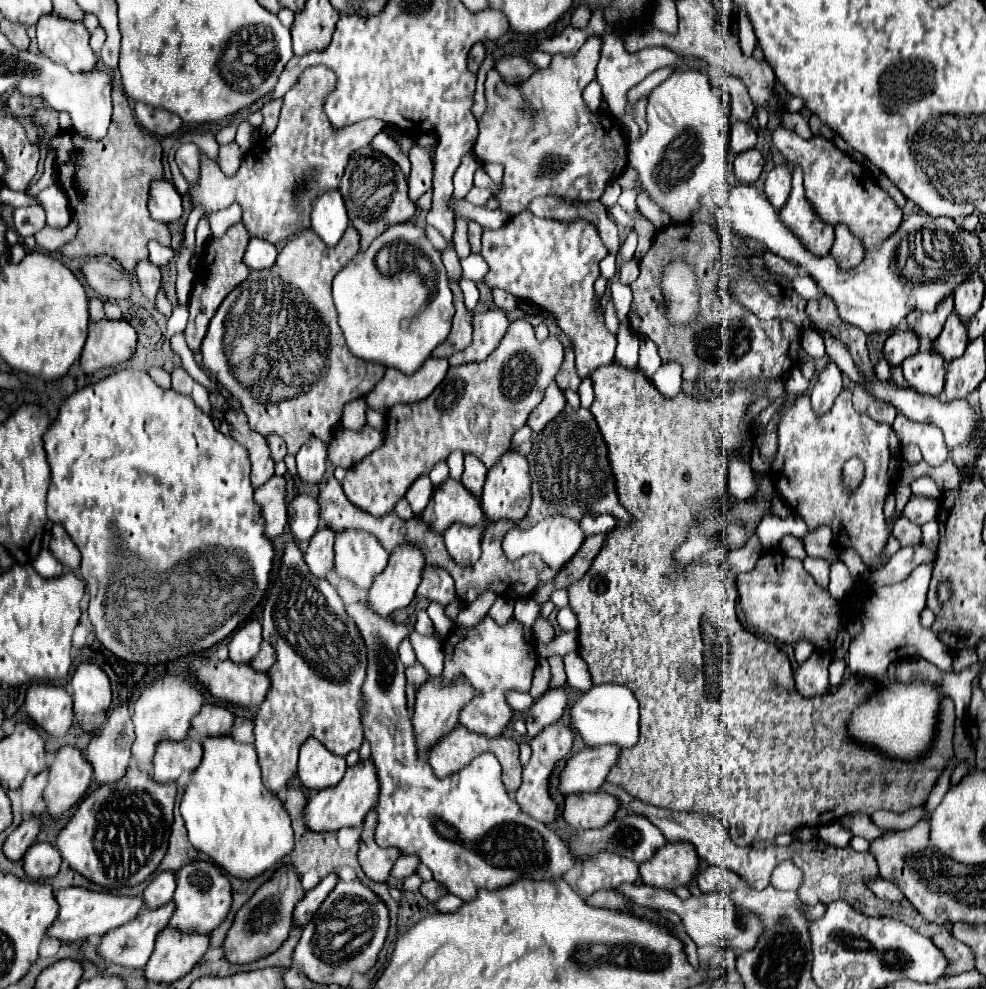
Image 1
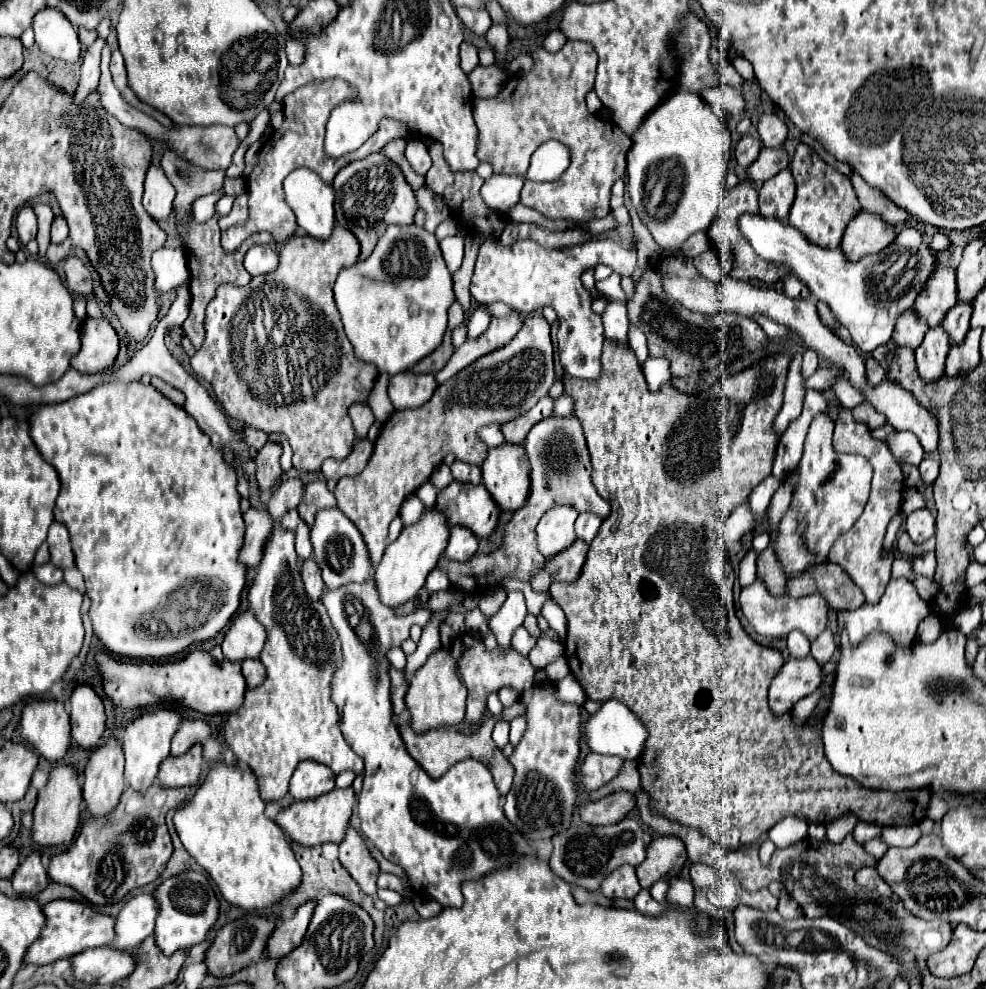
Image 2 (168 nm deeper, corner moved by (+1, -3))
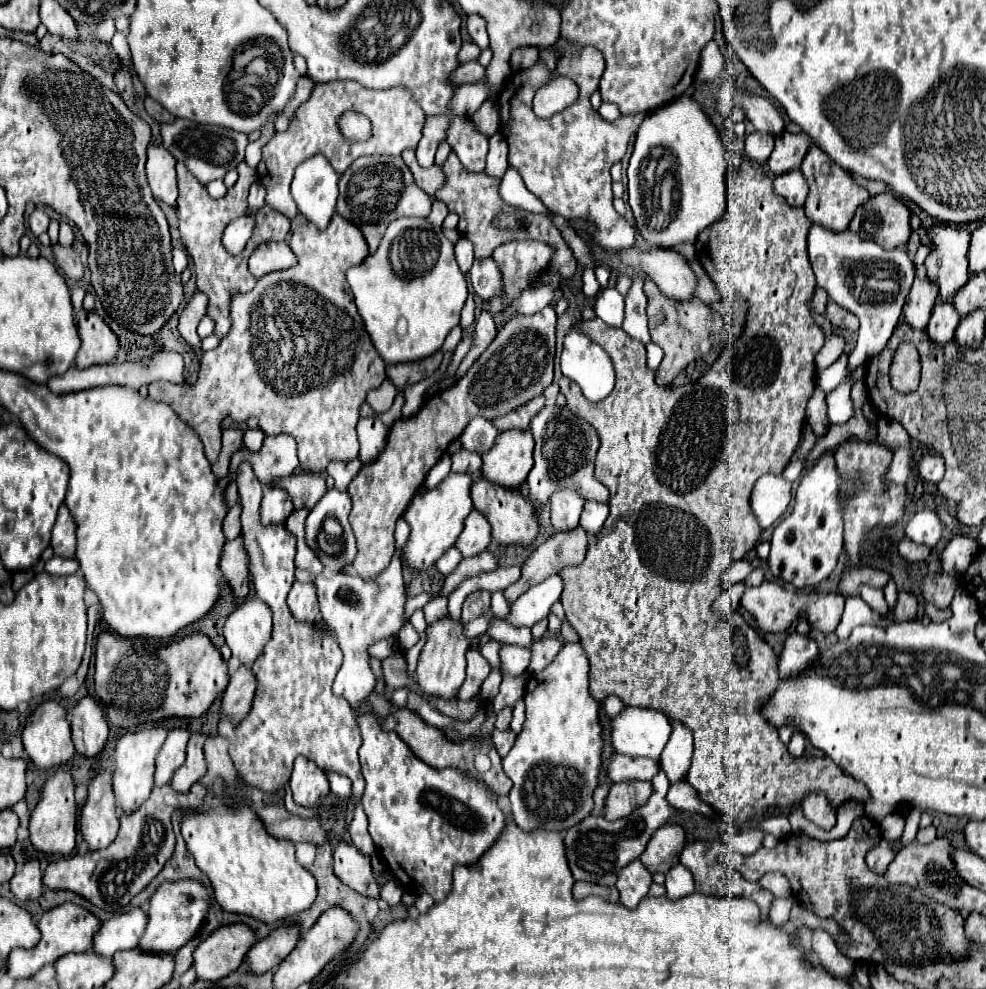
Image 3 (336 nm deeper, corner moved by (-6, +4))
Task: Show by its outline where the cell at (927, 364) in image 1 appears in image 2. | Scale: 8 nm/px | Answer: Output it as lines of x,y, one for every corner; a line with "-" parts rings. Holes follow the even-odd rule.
942,327
930,329
924,335
924,341
914,351
914,355
916,355
916,371
926,383
934,383
944,375
944,363
948,351
950,351
950,343

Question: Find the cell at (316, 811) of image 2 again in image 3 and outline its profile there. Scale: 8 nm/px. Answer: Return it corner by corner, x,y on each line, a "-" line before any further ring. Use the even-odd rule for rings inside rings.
271,804
257,808
255,814
259,820
263,820
263,826
267,828
269,836
275,836
277,840
291,840
293,844
299,842
311,842
311,844
323,844
327,842
327,832
321,826
319,818
299,818
285,810
285,806

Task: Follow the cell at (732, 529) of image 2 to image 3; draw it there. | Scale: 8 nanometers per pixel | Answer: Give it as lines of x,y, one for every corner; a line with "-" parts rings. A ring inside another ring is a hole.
767,474
757,480
751,494
751,508
763,528
769,528
787,510
793,498
793,484
783,476

